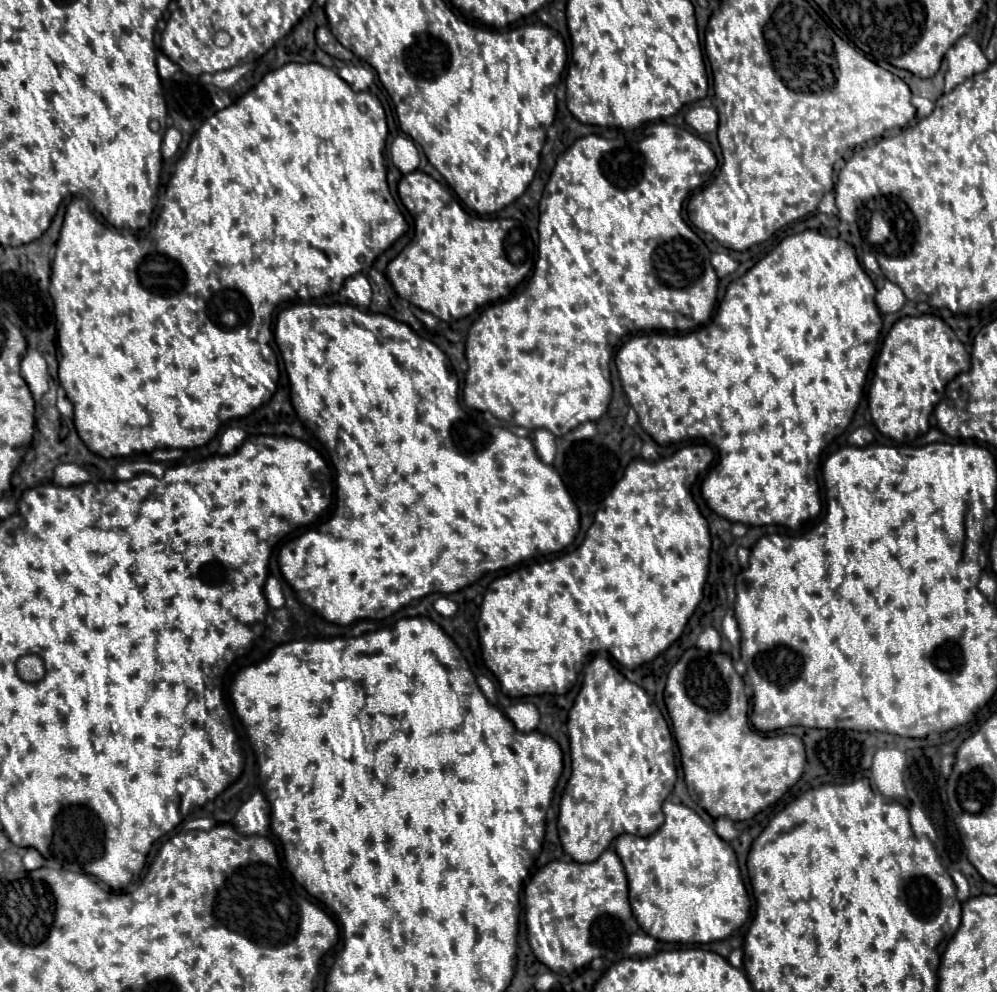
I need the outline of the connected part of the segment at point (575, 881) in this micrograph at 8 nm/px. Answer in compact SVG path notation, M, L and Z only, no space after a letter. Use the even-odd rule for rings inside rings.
M607 848L595 862L585 862L585 864L579 864L579 862L561 862L561 860L553 860L549 864L545 864L543 868L539 868L527 882L525 886L525 924L527 924L527 936L529 936L529 944L531 944L531 950L535 952L537 960L543 962L547 968L551 968L553 972L557 974L573 974L573 970L579 970L583 966L587 966L593 958L599 958L599 956L605 956L607 950L623 950L629 942L629 936L633 934L633 928L629 924L629 920L633 918L631 914L631 908L629 908L629 900L627 900L627 876L625 876L625 870L623 870L623 864L619 860L619 856L615 854L613 848Z

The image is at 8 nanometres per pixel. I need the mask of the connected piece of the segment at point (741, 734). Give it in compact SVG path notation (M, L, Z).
M695 646L687 648L667 674L663 700L673 722L673 734L681 752L681 766L685 774L687 792L713 818L753 818L755 814L777 802L801 778L805 764L805 746L801 738L793 734L765 736L749 726L749 700L743 690L743 680L733 668L731 656L723 652L703 652Z

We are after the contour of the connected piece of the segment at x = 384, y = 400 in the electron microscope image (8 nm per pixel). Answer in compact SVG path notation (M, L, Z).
M295 304L277 314L275 344L279 346L285 370L289 374L293 408L303 422L307 420L315 426L315 434L327 446L327 454L337 474L335 512L331 518L287 540L279 550L279 568L283 578L291 584L297 598L309 608L317 610L325 620L341 626L347 626L355 620L383 620L407 606L411 600L419 600L427 594L457 592L479 580L485 572L511 568L525 560L533 560L539 554L559 552L573 542L579 530L579 512L557 470L539 460L529 438L515 436L503 426L491 426L481 418L481 414L463 412L457 400L457 378L451 372L447 356L433 342L415 334L407 324L385 314L363 312L353 304Z

